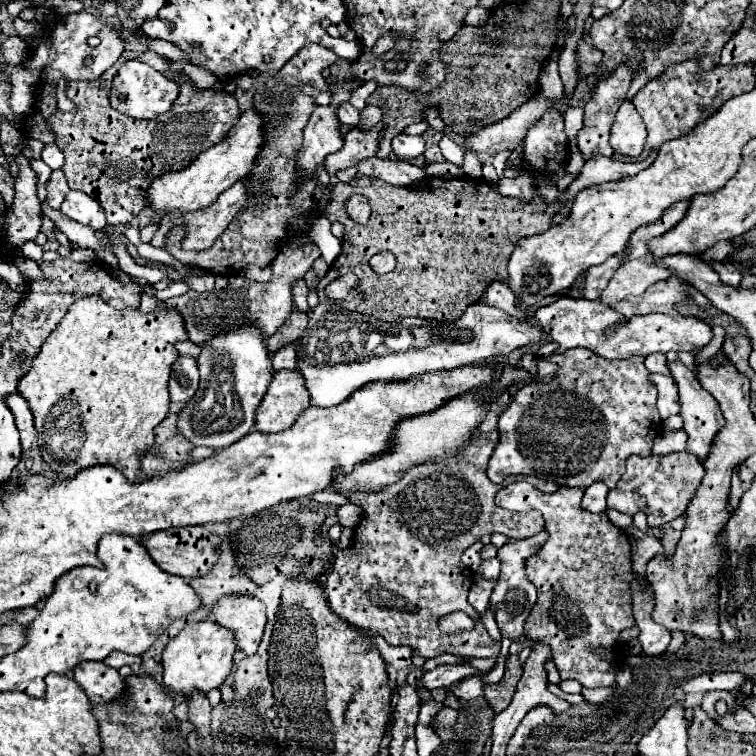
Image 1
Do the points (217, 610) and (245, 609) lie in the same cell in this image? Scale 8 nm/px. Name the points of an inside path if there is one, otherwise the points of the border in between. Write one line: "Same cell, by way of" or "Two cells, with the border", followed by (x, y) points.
Same cell, by way of (231, 611)

